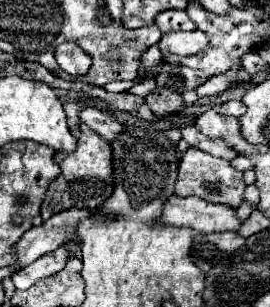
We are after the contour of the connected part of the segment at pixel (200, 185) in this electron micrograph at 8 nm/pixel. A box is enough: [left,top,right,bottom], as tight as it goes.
[174,147,244,209]

